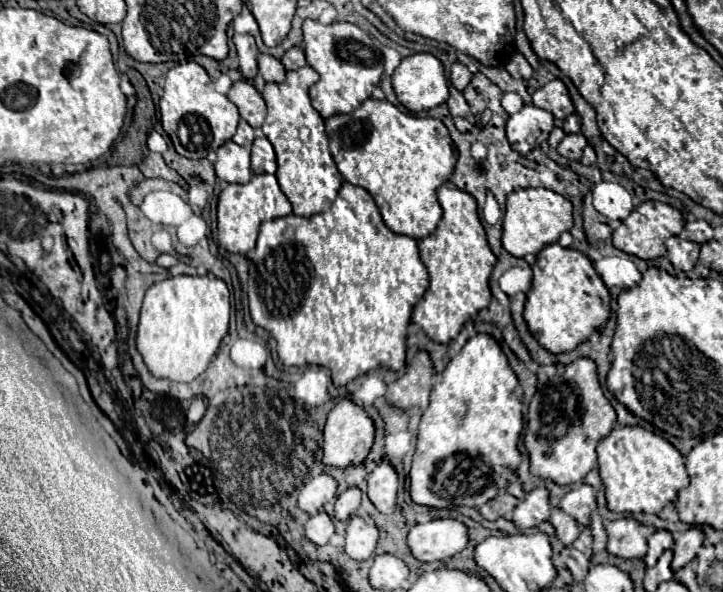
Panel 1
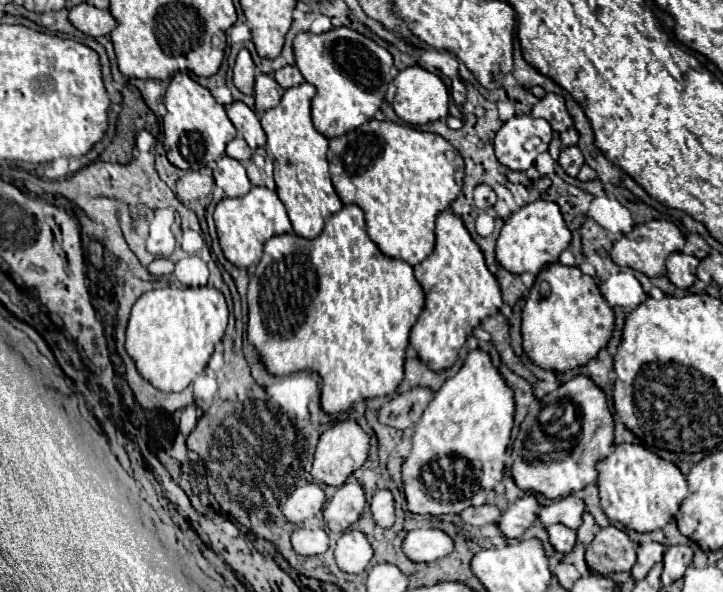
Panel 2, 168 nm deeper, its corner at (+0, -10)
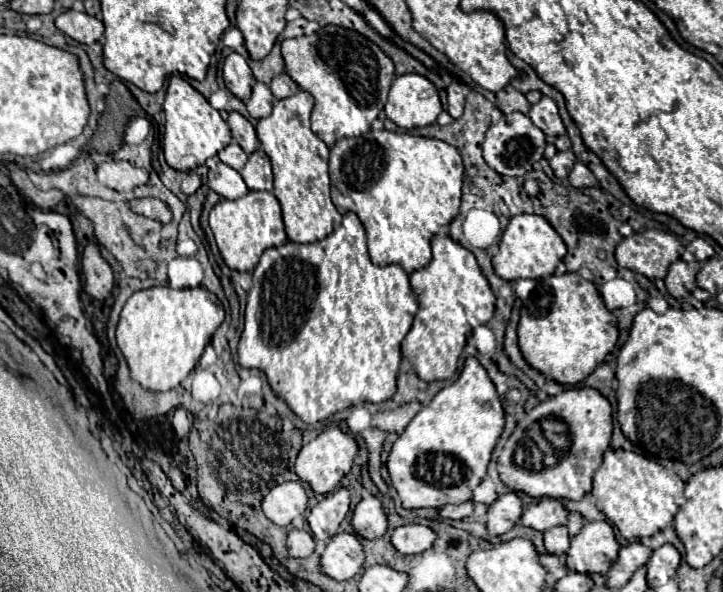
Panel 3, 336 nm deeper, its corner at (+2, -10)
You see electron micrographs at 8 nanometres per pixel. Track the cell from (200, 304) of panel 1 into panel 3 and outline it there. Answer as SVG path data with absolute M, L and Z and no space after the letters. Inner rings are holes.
M153 286L147 290L135 292L125 302L119 324L117 324L117 344L129 364L129 374L133 376L135 382L139 382L147 390L167 392L171 388L177 388L195 368L197 360L201 358L205 346L209 344L213 332L219 328L223 318L225 318L225 312L221 302L217 302L217 296L201 286L181 288L181 290L173 290L169 286Z

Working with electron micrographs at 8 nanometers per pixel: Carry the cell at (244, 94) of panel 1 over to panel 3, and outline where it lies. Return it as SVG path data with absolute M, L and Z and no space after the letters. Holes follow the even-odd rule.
M229 112L229 118L227 118L227 124L231 128L231 134L235 138L235 142L247 152L255 152L259 148L259 140L257 140L257 134L255 134L255 128L251 126L251 122L247 118L243 118L239 112Z

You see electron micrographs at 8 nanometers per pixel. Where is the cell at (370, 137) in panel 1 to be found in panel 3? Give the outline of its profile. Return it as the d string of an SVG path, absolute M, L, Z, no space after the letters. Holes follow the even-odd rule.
M371 130L359 138L343 138L331 146L329 176L335 208L341 214L355 212L359 216L367 232L371 262L379 266L397 264L407 274L425 268L431 262L431 238L459 214L463 160L455 146L435 138L397 134L389 130Z

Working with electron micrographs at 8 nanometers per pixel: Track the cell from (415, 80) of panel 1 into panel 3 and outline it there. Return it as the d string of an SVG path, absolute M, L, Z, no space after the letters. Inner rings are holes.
M419 74L397 76L389 90L385 114L399 128L413 130L429 126L441 112L437 88Z

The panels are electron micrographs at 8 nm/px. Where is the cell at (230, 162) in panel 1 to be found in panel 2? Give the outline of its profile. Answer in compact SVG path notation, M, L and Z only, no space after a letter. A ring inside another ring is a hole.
M227 154L219 156L219 160L215 162L213 176L215 184L225 190L225 196L245 196L251 190L245 166L239 160L229 158Z

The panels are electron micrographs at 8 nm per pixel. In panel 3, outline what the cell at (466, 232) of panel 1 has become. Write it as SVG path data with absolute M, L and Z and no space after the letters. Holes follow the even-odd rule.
M435 236L431 250L431 264L409 276L411 292L417 298L417 314L401 342L401 356L411 362L415 374L425 382L449 380L457 370L459 354L471 330L487 324L495 314L495 294L481 274L475 256L449 236Z

